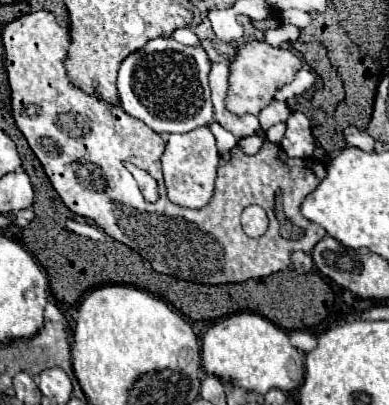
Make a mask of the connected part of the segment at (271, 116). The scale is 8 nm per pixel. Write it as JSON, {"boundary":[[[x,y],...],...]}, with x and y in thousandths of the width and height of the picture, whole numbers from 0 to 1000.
{"boundary":[[[697,249],[692,264],[671,269],[661,289],[666,289],[671,309],[676,309],[681,319],[692,319],[697,309],[733,299],[743,284],[748,284],[748,274],[743,274],[743,264],[738,264],[733,254],[722,254],[722,249]]]}

